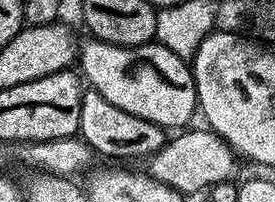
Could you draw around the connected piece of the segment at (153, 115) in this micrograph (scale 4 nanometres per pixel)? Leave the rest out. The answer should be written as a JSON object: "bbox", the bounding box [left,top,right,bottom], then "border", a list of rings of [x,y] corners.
{"bbox":[79,38,199,129],"border":[[[86,38],[86,43],[83,42],[79,47],[79,68],[80,74],[83,76],[84,82],[88,84],[92,90],[99,92],[99,94],[105,98],[107,101],[111,101],[111,105],[119,105],[119,109],[123,109],[123,113],[131,113],[135,117],[143,117],[143,121],[151,121],[155,125],[166,129],[172,129],[172,127],[177,127],[175,129],[181,129],[186,126],[184,124],[189,118],[194,114],[198,114],[199,108],[197,105],[197,86],[193,80],[193,69],[192,66],[186,60],[181,59],[171,49],[165,48],[163,44],[156,41],[139,44],[137,47],[121,47],[118,44],[109,44],[107,41],[99,40],[97,38]]]}

